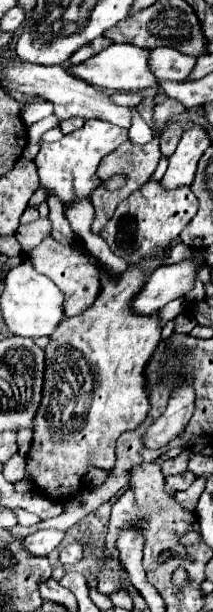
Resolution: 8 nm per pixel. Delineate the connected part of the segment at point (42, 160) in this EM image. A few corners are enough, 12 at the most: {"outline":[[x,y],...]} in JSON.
{"outline":[[89,119],[33,159],[39,187],[65,207],[101,183],[127,129]]}

